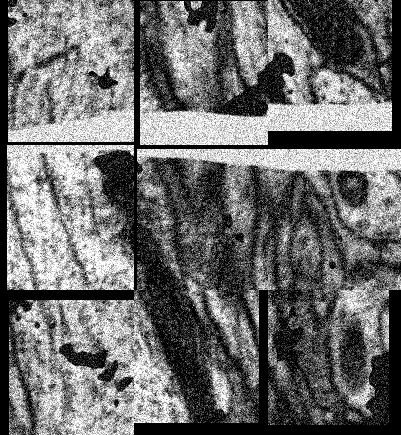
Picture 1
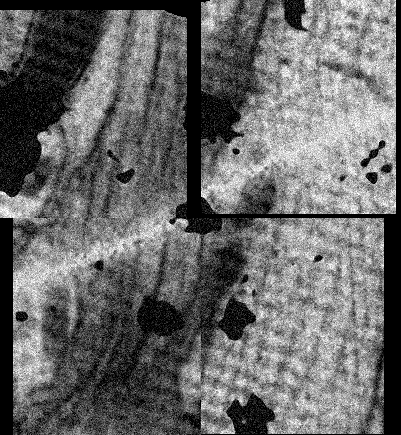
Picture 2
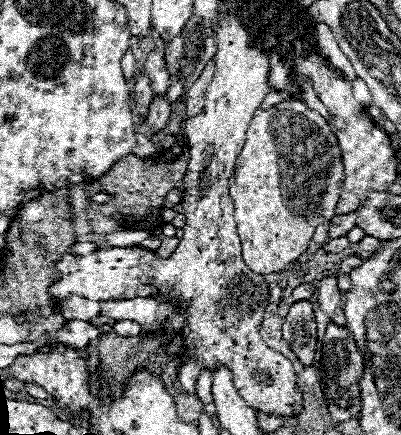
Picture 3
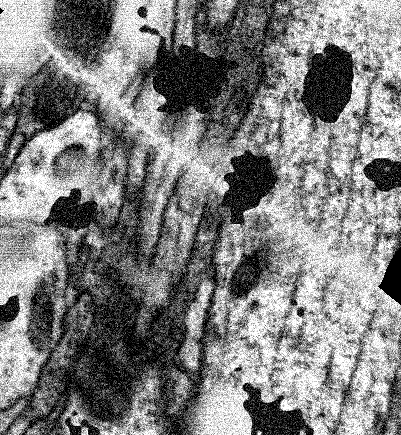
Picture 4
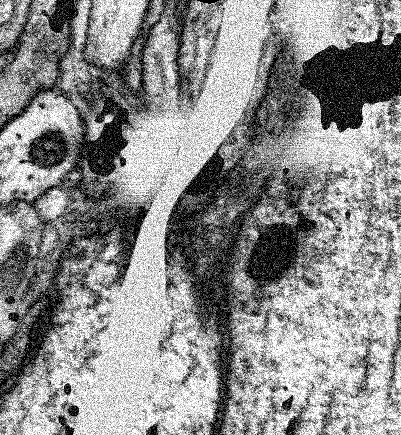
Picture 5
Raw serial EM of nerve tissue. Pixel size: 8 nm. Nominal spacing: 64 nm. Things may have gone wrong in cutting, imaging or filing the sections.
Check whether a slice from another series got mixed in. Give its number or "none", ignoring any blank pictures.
3

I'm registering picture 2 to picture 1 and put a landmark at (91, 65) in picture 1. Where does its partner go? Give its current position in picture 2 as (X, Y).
(303, 80)

